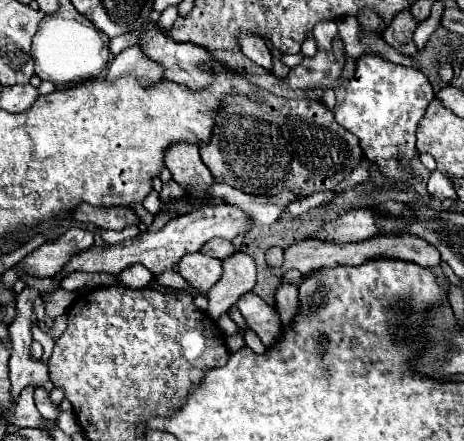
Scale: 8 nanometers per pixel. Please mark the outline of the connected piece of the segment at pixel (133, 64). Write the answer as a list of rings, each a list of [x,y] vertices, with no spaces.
[[[137,44],[137,46],[125,48],[121,54],[113,58],[107,70],[107,80],[113,82],[117,76],[127,76],[127,74],[137,76],[137,80],[145,86],[145,84],[161,82],[165,76],[165,68],[159,62],[149,60],[143,48]]]

